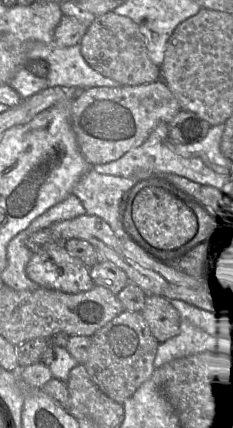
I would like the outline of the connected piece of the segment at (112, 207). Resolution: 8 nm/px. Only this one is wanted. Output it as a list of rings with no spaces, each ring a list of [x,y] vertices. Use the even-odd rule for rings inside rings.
[[[90,168],[72,190],[88,215],[103,219],[119,239],[131,239],[126,233],[120,213],[120,200],[137,183],[114,175],[99,174]]]

